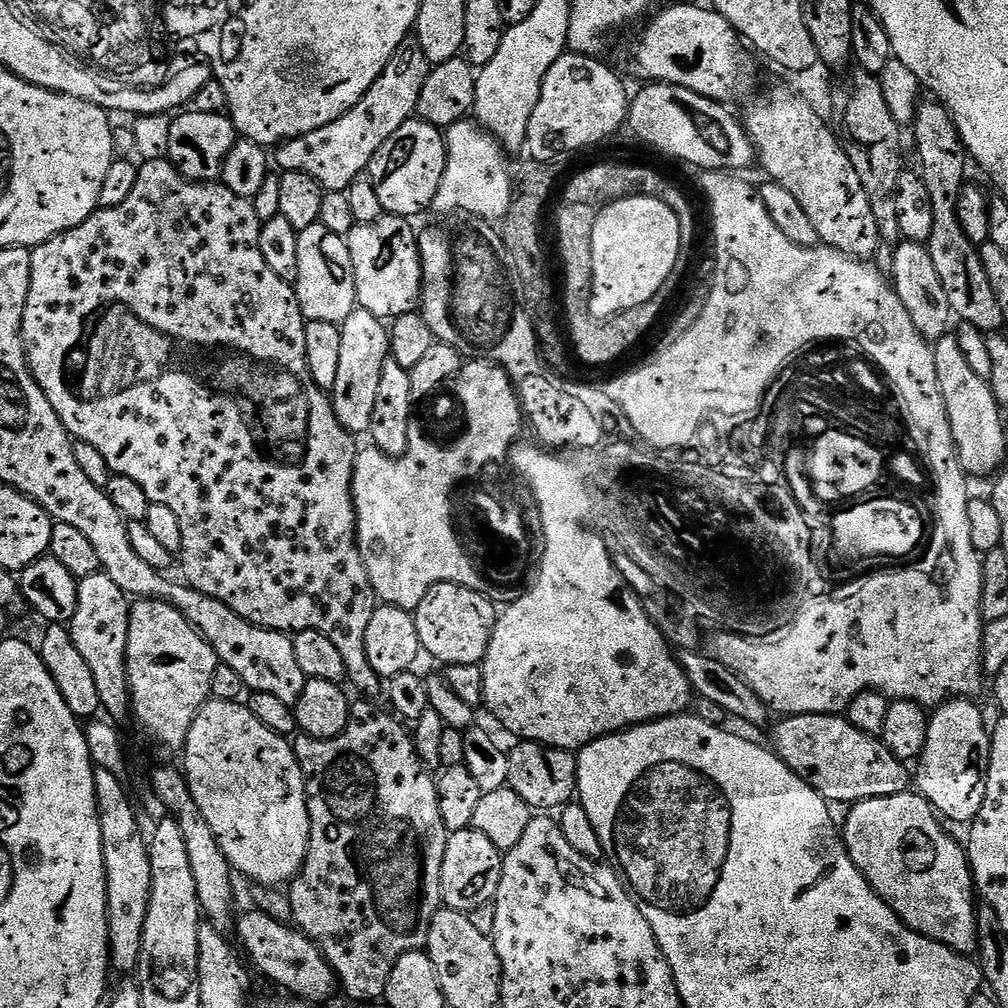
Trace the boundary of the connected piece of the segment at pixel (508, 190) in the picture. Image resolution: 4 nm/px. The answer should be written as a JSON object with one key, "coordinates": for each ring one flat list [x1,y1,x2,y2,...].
{"coordinates":[[465,118,459,120,456,124,451,124,451,126,446,129,446,143,448,145,448,161,446,162,446,170,442,174,442,186,438,186,438,194,434,198,434,202,431,206,431,211,435,212,460,212,456,214,467,214,469,216,475,216,479,219,486,220,489,222,500,222,503,221,507,212,510,210,512,205,512,198,514,195,514,172,508,169,509,157,506,155,503,148,500,146,500,141,496,139,495,136,489,134,484,128,481,128,479,124,476,123,475,119]]}

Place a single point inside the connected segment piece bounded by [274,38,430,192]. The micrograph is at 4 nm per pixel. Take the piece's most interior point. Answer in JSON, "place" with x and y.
{"place":[334,156]}

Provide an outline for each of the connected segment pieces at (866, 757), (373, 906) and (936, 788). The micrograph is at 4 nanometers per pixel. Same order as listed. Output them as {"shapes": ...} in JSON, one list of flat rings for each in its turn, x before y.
{"shapes":[[[802,714,801,716,784,716,776,725,773,723,771,747,791,772,802,782,806,782,823,800,833,805,851,806,860,800,870,798,886,798,890,794,902,794,910,788,910,768,903,760,899,760,885,746,879,736,862,734,862,730,854,730,850,721,840,714]],[[368,698,351,705,348,713,348,725,342,734,329,740,315,740,312,736,297,735,294,740,296,757,304,775,308,813,310,814,310,846,304,859,304,865,291,881,287,895,293,906,293,918,299,931,303,932,319,946,320,952,328,959,328,964,336,971,336,978,342,992,352,1000,377,1000,383,997,386,982,390,978,390,970,394,970,394,962,407,952,418,952,428,947,430,938,430,922,434,922,434,914,442,907,442,858,446,858,446,842,450,833,442,822,442,810,438,810,438,790,436,776,428,773,412,736,404,728,405,725,391,711,382,709]],[[971,699,946,700,929,715,926,746,914,768,914,784,920,795,928,799,929,804,945,821,953,820,956,824,968,826,978,814,978,810,982,810,982,802,986,798,986,778,990,766,991,749,990,724,984,721,979,706]]]}

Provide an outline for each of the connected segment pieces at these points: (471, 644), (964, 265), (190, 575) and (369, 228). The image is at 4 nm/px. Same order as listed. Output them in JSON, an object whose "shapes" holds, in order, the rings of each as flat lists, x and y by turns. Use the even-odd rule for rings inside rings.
{"shapes":[[[435,584,415,610,420,647,444,666,480,664,490,646,492,631,498,619,498,608,482,592,457,584]],[[924,102,917,107,914,121,916,152,920,155,918,168,926,182,926,190,930,190,930,206,934,206,934,230,930,230,927,242,930,259,938,269,938,278,942,278,946,298,950,298,953,317,970,326,978,326,982,333,998,332,1006,324,1002,309,998,307,998,298,994,298,994,290,986,279,978,245,966,238,966,230,962,230,962,222,958,222,958,194,966,183,966,149,948,109,939,102,931,103]],[[167,159,141,163,139,170,138,182,134,182,134,190,130,190,130,198,126,198,122,206,100,208,78,227,58,234,45,244,31,249,32,277,22,318,22,335,32,377,46,394,50,406,54,406,69,436,94,446,94,450,98,450,98,454,106,458,109,473,138,482,138,486,146,490,148,500,154,504,170,506,170,510,178,514,178,526,182,526,182,551,178,560,179,563,180,560,184,563,183,579,189,588,196,588,202,594,230,606,234,614,246,618,246,622,259,628,269,628,285,634,306,630,326,634,326,638,330,638,330,642,338,646,342,662,346,662,347,683,352,683,365,697,376,698,382,692,382,678,376,673,374,666,370,666,370,658,366,658,366,626,370,626,370,618,374,618,378,601,360,553,360,546,356,543,356,507,352,504,352,475,358,444,352,441,355,440,353,433,345,430,338,422,331,399,326,395,325,389,316,385,310,374,306,358,306,321,296,297,296,289,289,281,278,278,278,274,274,274,270,266,266,266,266,258,262,258,260,249,262,221,258,218,251,200,234,194,222,182,186,180],[107,300,110,300,110,314,92,342,88,372,84,378,84,394,108,396,128,386,131,391,115,395,115,399,105,400,103,403,79,404,69,396,67,388,64,387,61,364,64,353,76,341,81,320,96,305],[232,351,245,352,248,357,208,369,208,352]],[[385,214,378,218,378,222,357,223,346,237,354,262,357,305,385,322,415,312,420,307,424,271,420,265,418,232,412,229,412,224,411,219]]]}

